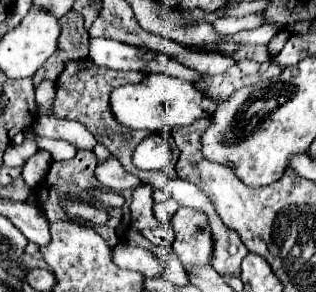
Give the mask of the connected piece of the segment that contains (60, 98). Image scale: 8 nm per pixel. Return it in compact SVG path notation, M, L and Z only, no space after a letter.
M90 58L70 60L70 62L66 62L66 68L64 68L64 72L60 74L60 78L56 82L54 116L82 122L94 134L94 138L100 144L104 144L118 158L118 162L128 172L132 172L134 176L138 176L144 182L150 182L154 188L162 190L164 184L166 184L166 180L168 180L164 172L148 172L148 170L140 170L140 168L136 168L132 164L132 152L144 140L144 136L148 136L148 132L144 132L144 130L128 130L126 126L120 126L120 122L116 122L114 114L112 114L112 110L108 106L110 92L116 86L130 84L130 82L140 82L142 78L144 78L144 72L116 72L116 70L108 70L108 68L96 66Z

